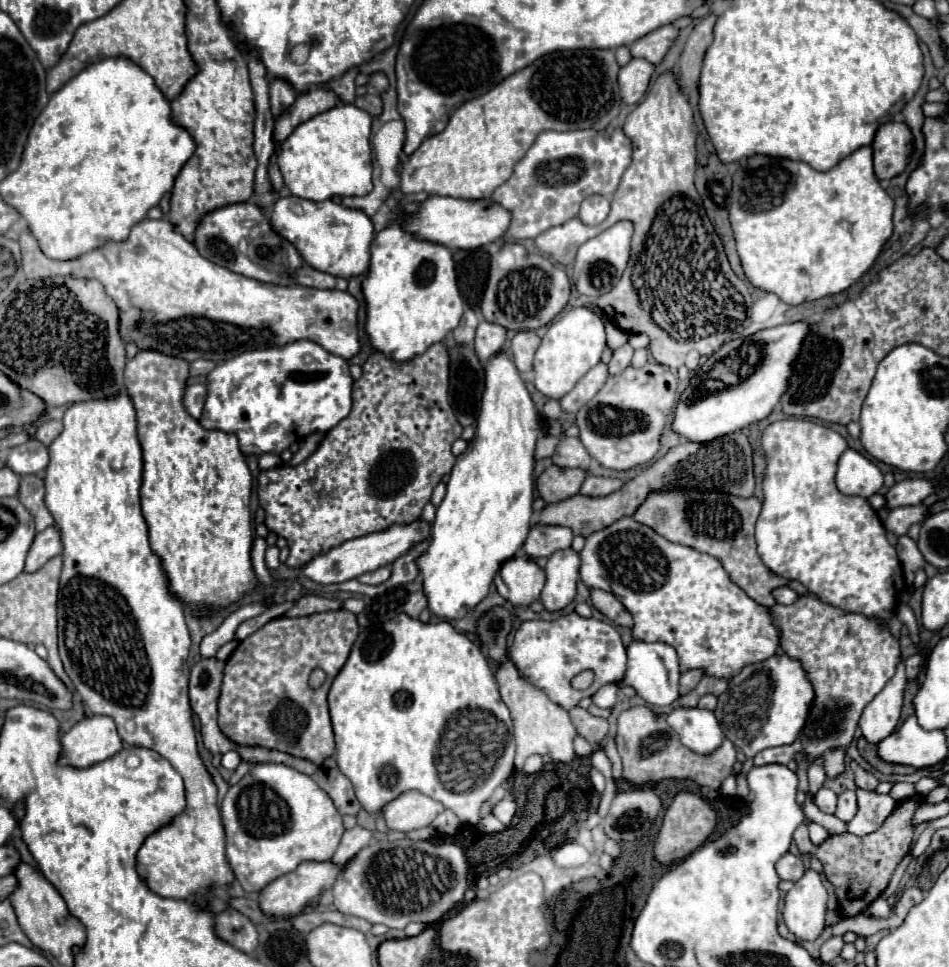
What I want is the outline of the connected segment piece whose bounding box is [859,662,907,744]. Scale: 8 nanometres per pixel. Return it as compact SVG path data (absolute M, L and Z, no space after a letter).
M901 662L895 676L865 706L865 710L861 714L859 728L861 728L867 742L877 744L895 730L895 726L899 722L899 714L901 714L905 684L907 684L907 680L905 680L905 664Z

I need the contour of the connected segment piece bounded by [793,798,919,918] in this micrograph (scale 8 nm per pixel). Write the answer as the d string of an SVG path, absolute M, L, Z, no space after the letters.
M913 798L899 802L895 812L885 820L885 824L877 832L863 836L863 838L851 836L851 834L829 836L821 846L815 846L809 840L809 830L805 824L801 824L795 830L793 840L799 846L799 850L807 852L807 854L815 854L821 860L827 880L835 886L839 910L843 916L851 918L851 916L863 912L887 888L895 866L911 850L913 832L915 832L915 828L911 826L911 816L915 814L917 806L919 806L919 802Z

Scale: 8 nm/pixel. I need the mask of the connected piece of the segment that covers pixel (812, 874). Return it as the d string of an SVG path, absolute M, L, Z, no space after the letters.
M807 870L785 896L783 920L799 940L815 940L825 930L827 888L819 872Z

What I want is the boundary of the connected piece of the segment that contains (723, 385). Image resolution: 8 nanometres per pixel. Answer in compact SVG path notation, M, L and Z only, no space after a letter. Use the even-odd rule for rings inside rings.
M799 320L775 328L761 330L747 338L737 338L711 354L707 362L695 372L689 386L681 394L671 430L689 442L711 442L729 436L749 424L767 418L779 396L787 390L787 376L791 376L791 360L803 346L809 322Z

